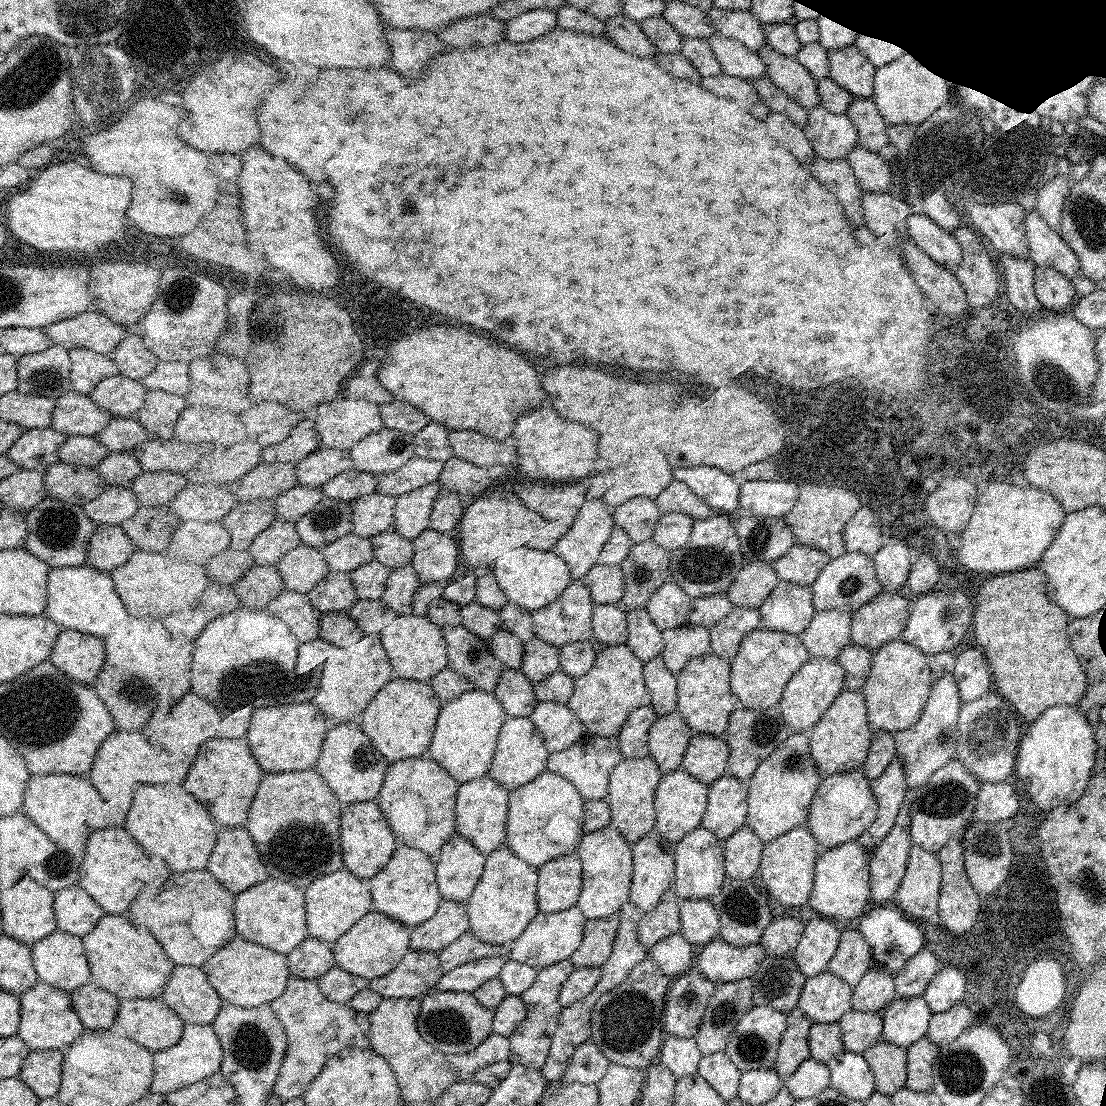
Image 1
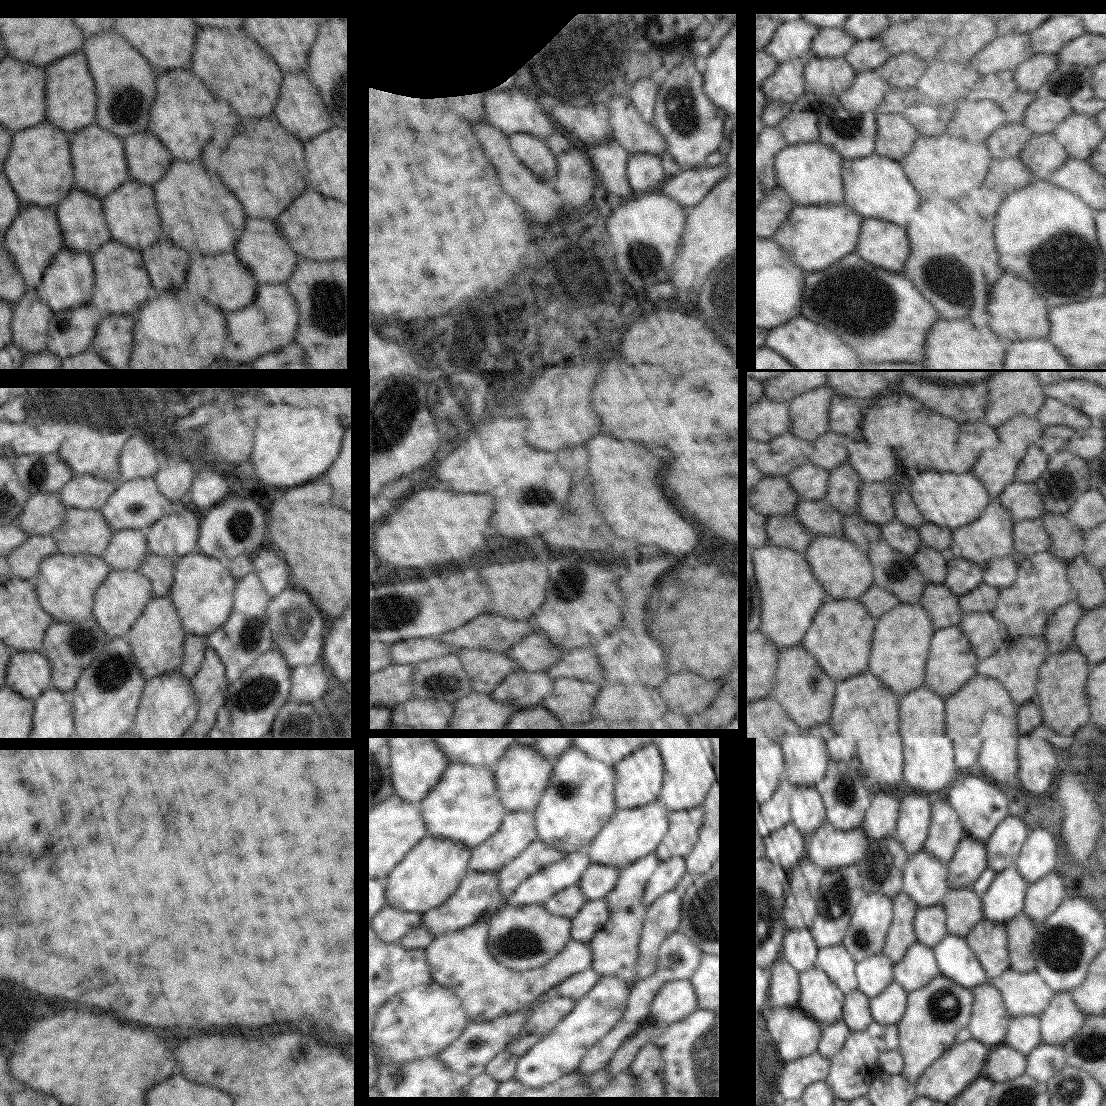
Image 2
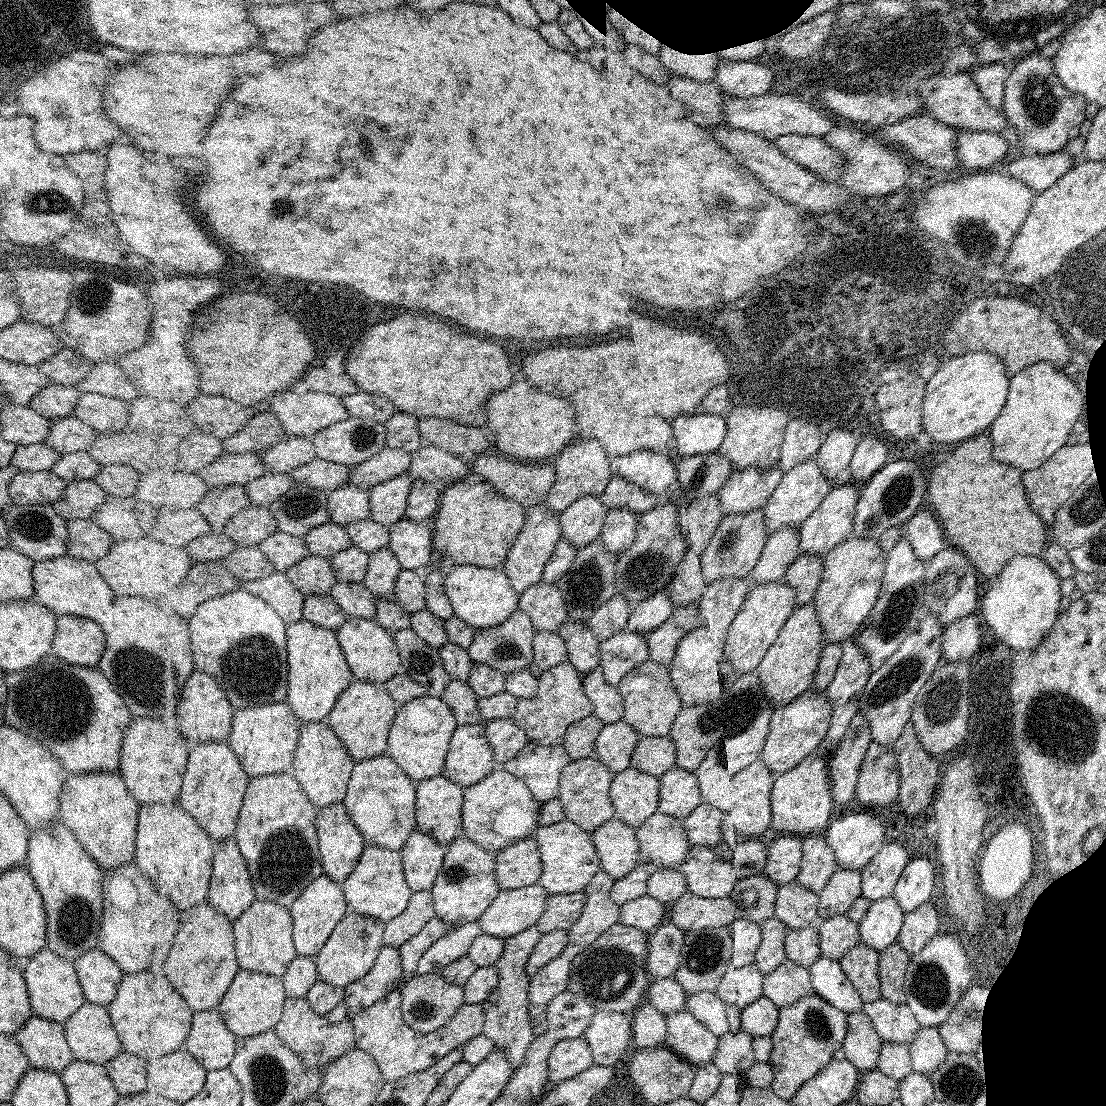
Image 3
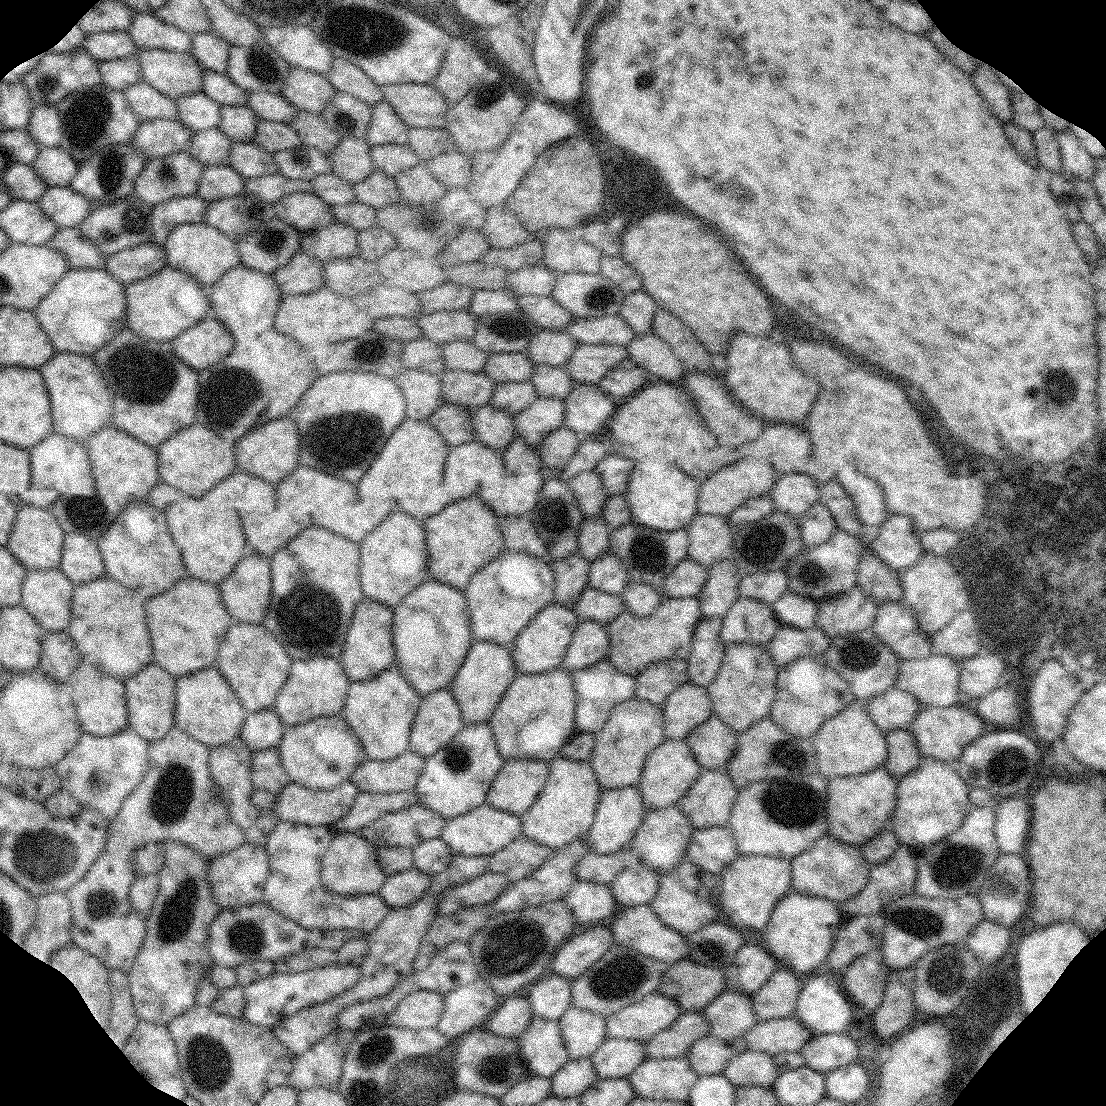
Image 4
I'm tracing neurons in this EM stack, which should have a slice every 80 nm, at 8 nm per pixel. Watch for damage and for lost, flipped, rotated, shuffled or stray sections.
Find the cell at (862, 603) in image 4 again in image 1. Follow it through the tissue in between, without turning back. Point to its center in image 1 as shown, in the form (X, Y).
(753, 587)

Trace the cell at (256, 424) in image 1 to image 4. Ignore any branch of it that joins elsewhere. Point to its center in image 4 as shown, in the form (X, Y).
(501, 227)

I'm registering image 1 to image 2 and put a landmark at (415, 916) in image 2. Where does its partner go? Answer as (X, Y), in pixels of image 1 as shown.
(360, 982)

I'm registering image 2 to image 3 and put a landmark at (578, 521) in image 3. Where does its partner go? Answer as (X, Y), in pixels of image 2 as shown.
(1019, 431)

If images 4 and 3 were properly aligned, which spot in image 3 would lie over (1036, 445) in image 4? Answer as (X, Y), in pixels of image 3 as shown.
(749, 256)

